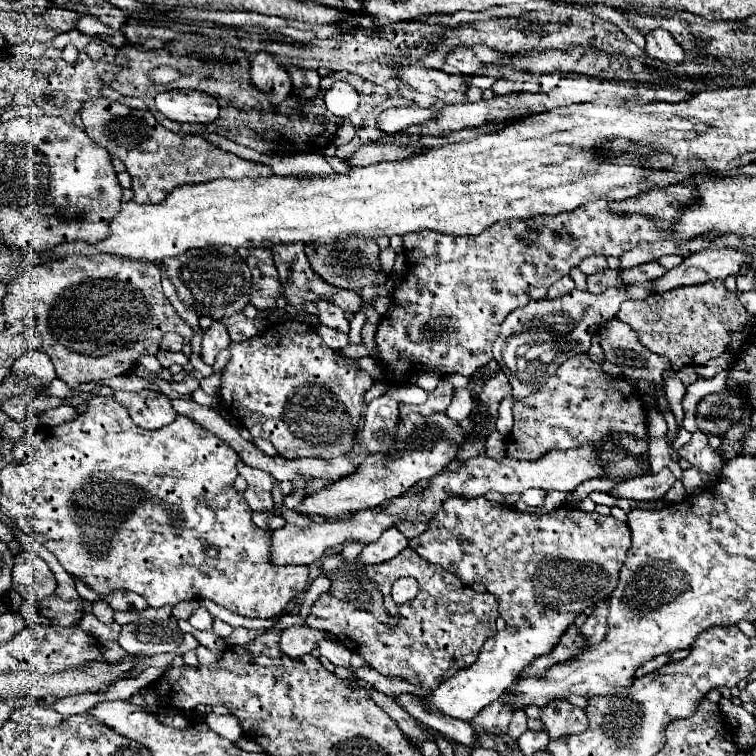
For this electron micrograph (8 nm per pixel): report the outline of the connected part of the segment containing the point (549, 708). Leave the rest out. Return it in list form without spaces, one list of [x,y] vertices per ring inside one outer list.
[[[553,702],[547,704],[541,720],[545,724],[545,730],[551,738],[561,738],[567,734],[579,734],[587,728],[585,712],[569,702]]]

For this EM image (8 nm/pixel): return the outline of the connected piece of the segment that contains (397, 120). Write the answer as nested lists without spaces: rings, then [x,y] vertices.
[[[439,100],[437,104],[433,104],[429,108],[421,108],[417,104],[407,106],[407,108],[389,108],[377,116],[377,124],[383,132],[403,130],[413,124],[427,124],[427,122],[431,122],[431,118],[437,118],[437,114],[441,114],[443,106],[445,106],[445,102]]]

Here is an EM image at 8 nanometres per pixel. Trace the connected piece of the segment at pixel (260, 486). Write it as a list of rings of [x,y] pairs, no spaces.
[[[237,462],[237,472],[247,480],[247,490],[243,498],[247,500],[249,508],[253,510],[253,522],[259,528],[265,528],[267,518],[273,512],[273,484],[275,478],[263,470],[251,468],[245,462]]]

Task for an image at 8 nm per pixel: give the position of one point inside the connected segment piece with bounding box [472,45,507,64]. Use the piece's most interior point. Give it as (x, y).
(486, 55)

